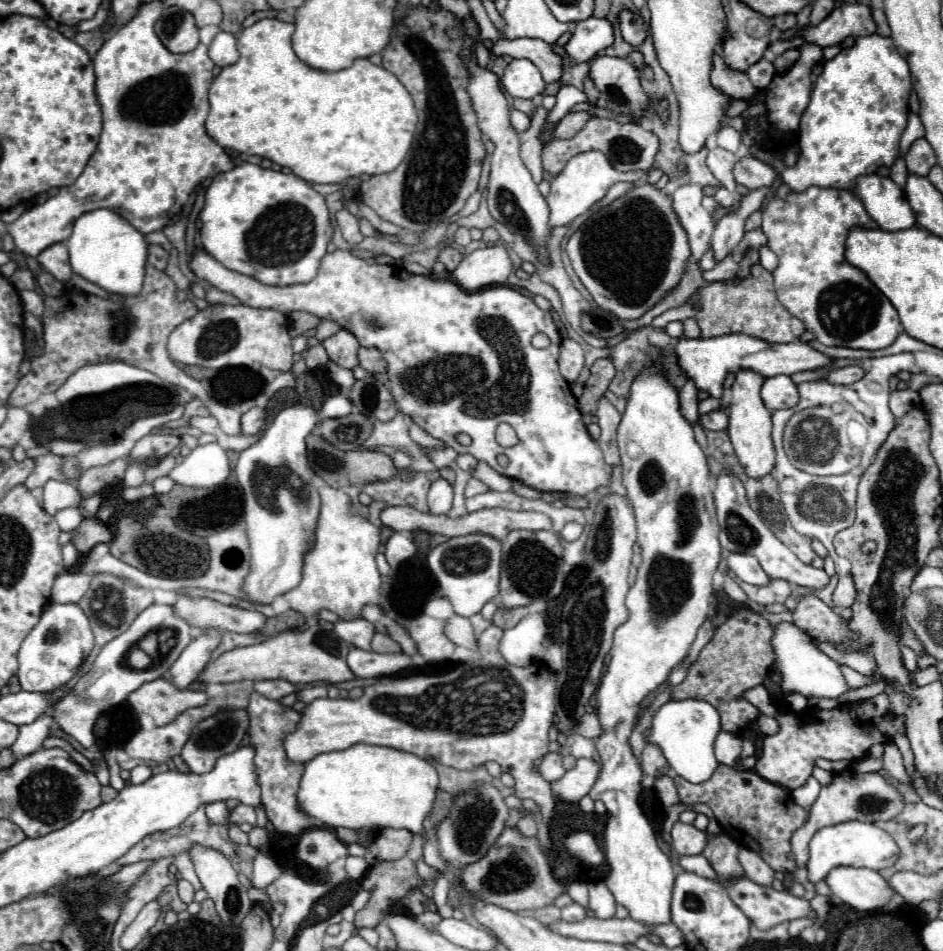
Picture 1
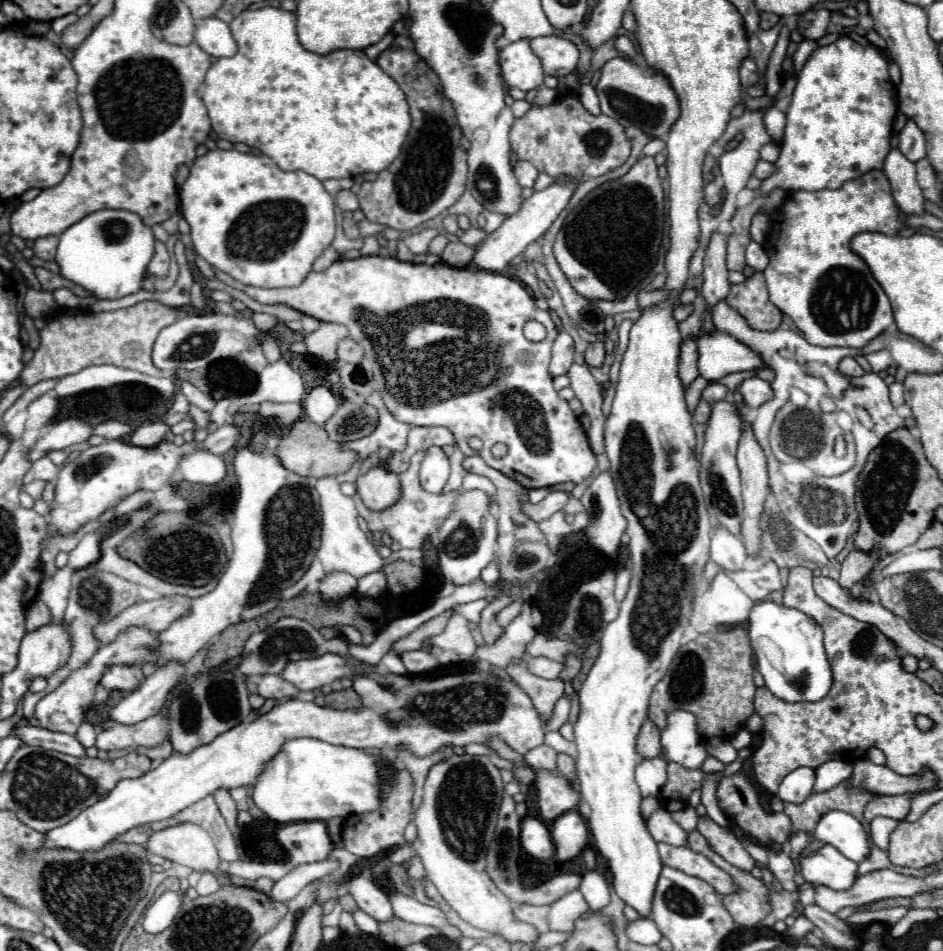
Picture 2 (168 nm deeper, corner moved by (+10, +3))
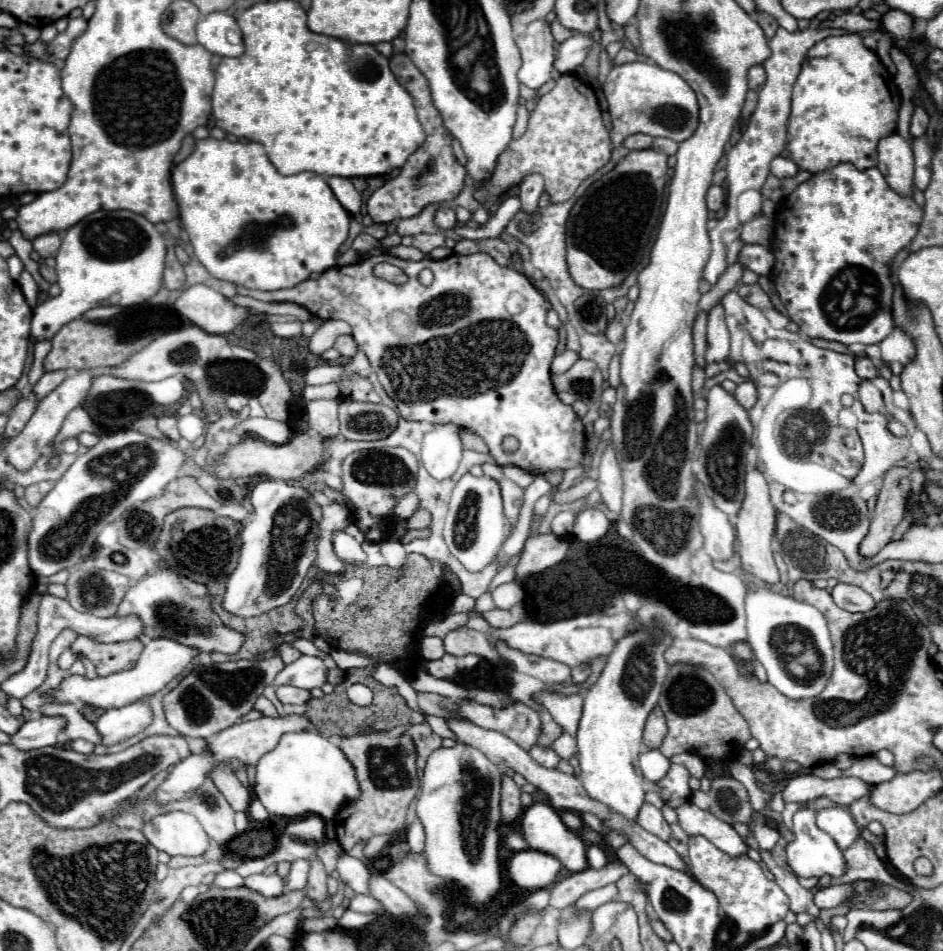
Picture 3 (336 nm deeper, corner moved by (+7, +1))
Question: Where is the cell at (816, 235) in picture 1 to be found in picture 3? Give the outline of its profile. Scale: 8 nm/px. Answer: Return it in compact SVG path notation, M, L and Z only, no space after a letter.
M840 163L834 169L800 183L776 215L776 233L772 241L772 253L776 257L772 281L788 317L808 337L844 345L880 343L896 327L892 319L894 283L888 277L888 267L898 251L906 249L916 237L920 221L922 209L916 201L894 193L878 167L858 171L850 163Z

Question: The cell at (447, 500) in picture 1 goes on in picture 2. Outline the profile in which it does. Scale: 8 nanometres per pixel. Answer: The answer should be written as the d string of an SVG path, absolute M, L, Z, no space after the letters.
M437 445L425 451L425 459L421 463L421 485L431 493L441 493L449 479L449 457Z

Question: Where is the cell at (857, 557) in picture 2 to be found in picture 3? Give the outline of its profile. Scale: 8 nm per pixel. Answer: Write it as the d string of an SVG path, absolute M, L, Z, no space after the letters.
M892 467L886 477L882 491L878 495L878 503L870 521L870 531L860 543L862 557L874 557L886 543L892 541L896 525L906 515L906 497L912 489L910 469L908 467Z

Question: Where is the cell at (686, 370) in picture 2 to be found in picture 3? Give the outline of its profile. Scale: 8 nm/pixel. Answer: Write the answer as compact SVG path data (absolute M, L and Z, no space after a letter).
M700 313L696 317L696 323L694 323L694 329L692 329L692 337L694 337L694 359L696 359L696 365L698 367L704 367L706 365L706 359L704 359L704 353L706 353L706 313Z

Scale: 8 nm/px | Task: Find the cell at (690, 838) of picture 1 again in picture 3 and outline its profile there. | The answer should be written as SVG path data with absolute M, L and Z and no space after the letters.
M644 805L644 807L640 809L640 817L644 817L646 813L648 813L648 833L654 833L654 835L658 835L660 839L670 841L672 831L670 831L670 825L666 823L666 819L662 817L662 811L656 809L654 805Z

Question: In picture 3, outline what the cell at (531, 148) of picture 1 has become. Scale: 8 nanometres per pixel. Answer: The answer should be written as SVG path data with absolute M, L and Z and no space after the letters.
M526 175L524 181L520 183L520 201L522 209L526 213L534 213L538 209L538 199L544 191L544 179L542 175Z

